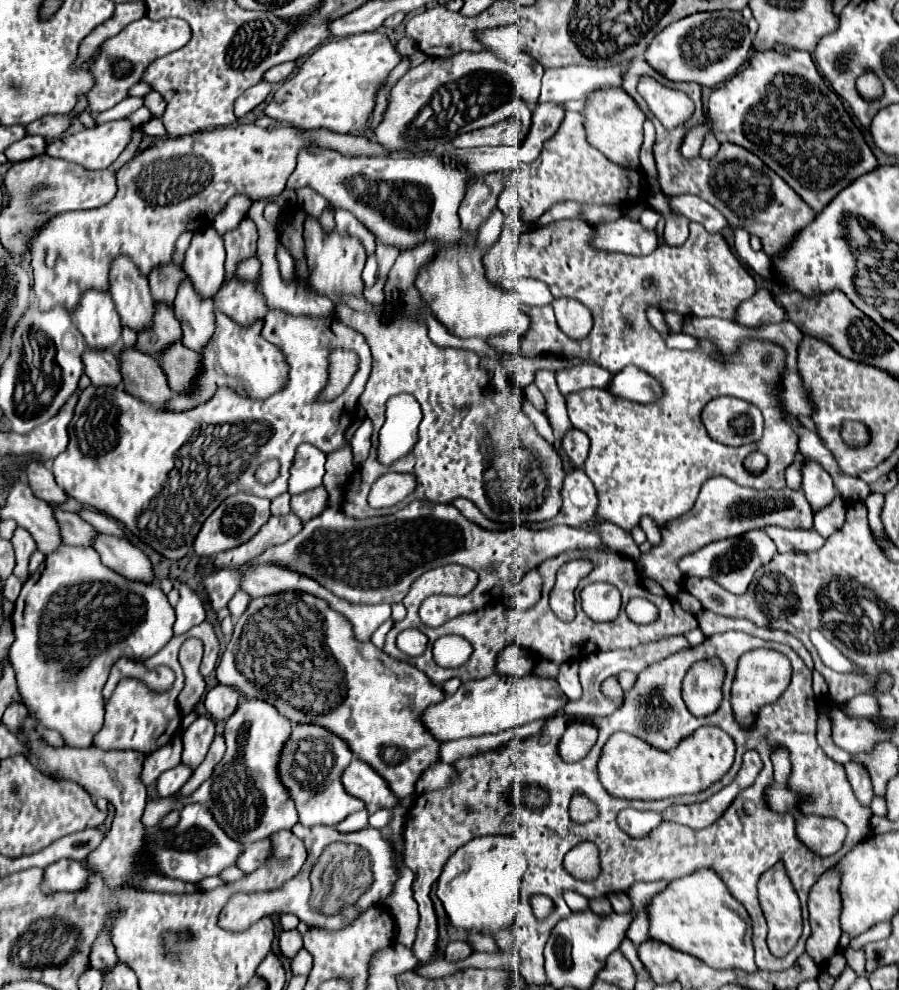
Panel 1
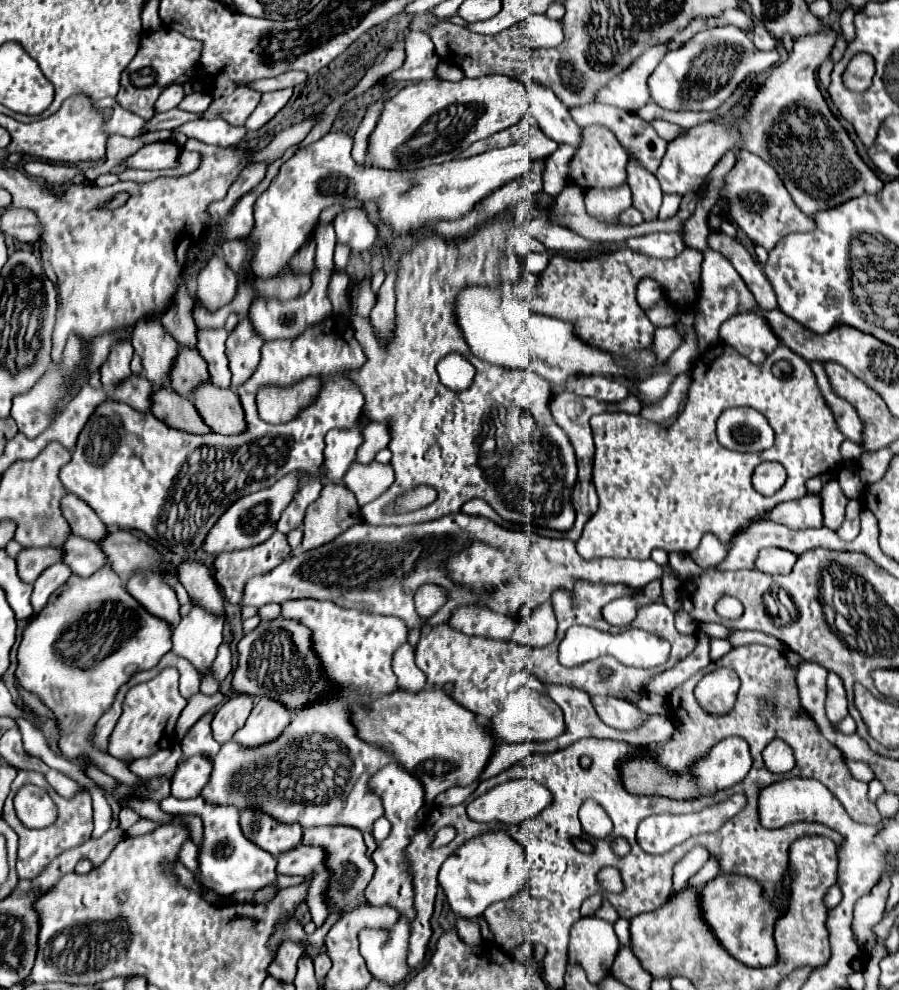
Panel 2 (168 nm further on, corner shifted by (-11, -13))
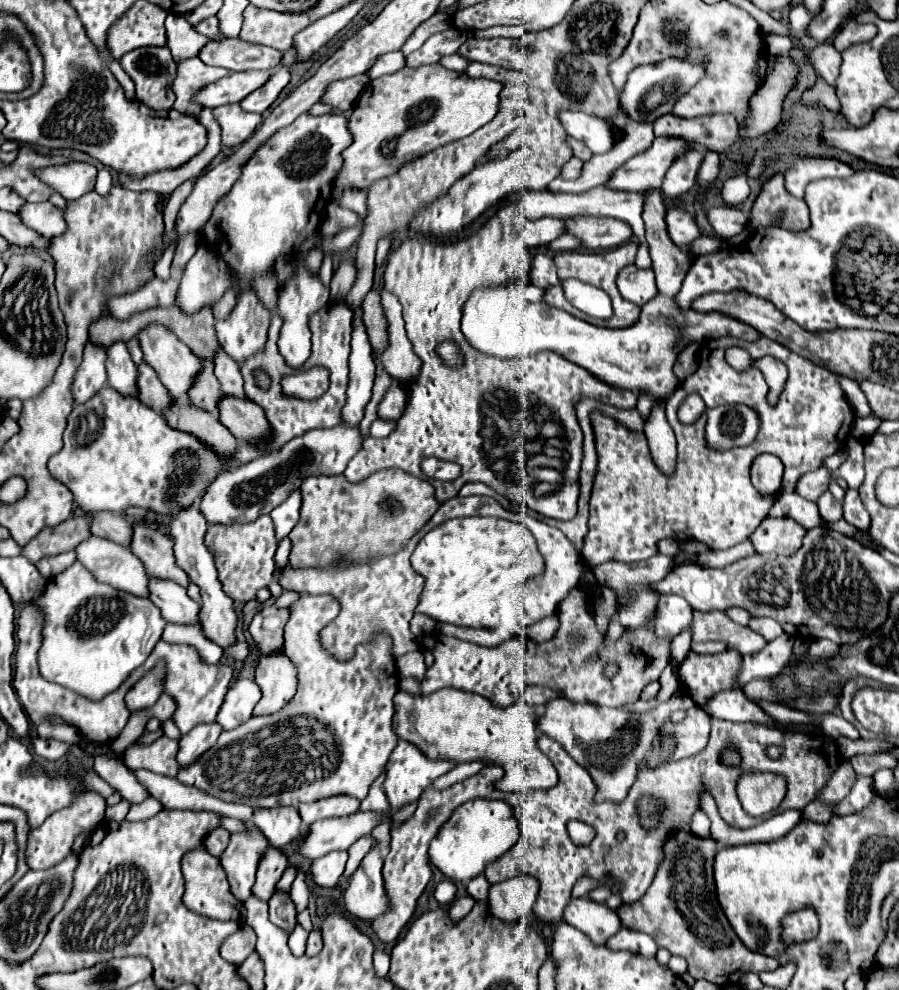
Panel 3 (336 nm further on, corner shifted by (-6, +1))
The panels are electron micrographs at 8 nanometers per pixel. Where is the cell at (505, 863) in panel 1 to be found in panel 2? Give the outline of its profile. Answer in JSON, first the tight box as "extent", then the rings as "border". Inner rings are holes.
{"extent":[439,830,531,918],"border":[[[493,830],[461,844],[439,868],[439,886],[451,904],[451,910],[463,918],[477,918],[491,902],[507,900],[527,884],[531,866],[525,860],[523,846],[507,832]]]}

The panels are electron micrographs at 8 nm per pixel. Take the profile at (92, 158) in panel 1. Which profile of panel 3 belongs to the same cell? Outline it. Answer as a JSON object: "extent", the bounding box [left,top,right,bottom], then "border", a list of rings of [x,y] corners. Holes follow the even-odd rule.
{"extent":[194,70,272,108],"border":[[[272,70],[262,72],[236,72],[230,76],[224,76],[222,80],[216,80],[214,84],[208,84],[202,88],[202,92],[194,94],[194,102],[202,108],[216,108],[222,104],[232,104],[244,100],[250,92],[260,88],[268,78]]]}

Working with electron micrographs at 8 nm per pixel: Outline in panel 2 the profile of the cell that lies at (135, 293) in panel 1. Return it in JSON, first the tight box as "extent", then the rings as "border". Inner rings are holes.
{"extent":[131,320,181,388],"border":[[[139,320],[133,330],[131,344],[143,360],[145,378],[155,388],[171,388],[169,372],[181,346],[163,330],[163,324]]]}

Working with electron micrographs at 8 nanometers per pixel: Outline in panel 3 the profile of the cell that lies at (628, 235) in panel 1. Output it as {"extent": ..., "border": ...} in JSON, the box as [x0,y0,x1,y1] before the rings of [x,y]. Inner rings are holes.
{"extent":[666,210,700,248],"border":[[[668,210],[666,212],[666,226],[668,226],[668,236],[670,240],[684,248],[692,240],[700,236],[700,228],[694,222],[694,216],[690,212],[680,212],[680,210]]]}

